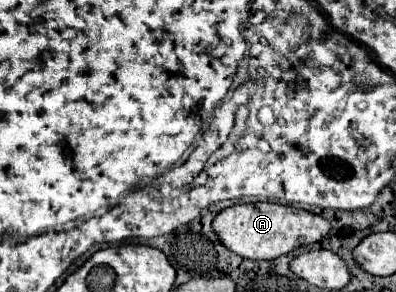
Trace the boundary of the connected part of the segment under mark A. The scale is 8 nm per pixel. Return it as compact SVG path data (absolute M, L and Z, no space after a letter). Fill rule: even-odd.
M257 202L257 204L235 204L221 210L213 220L213 230L219 240L235 254L249 260L275 260L283 254L289 254L295 248L321 242L329 232L331 224L313 212L275 204L275 202Z

